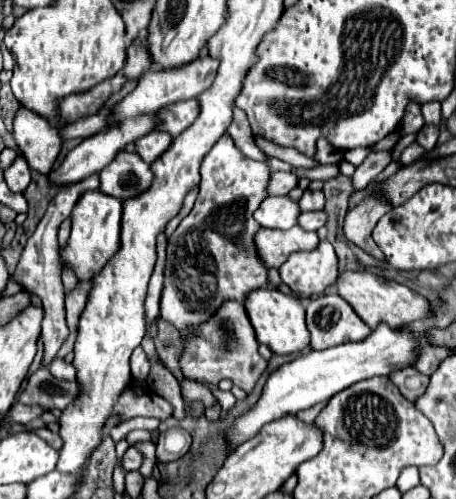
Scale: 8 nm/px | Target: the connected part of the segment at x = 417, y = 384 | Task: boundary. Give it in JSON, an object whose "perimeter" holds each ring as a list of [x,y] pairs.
{"perimeter":[[[413,367],[395,371],[395,373],[389,375],[389,377],[391,377],[391,381],[399,387],[399,391],[403,393],[403,397],[407,397],[407,399],[411,399],[411,401],[417,399],[417,397],[421,397],[421,395],[425,393],[427,381],[429,381],[427,375],[421,377],[421,373],[419,373],[417,369],[413,369]]]}

